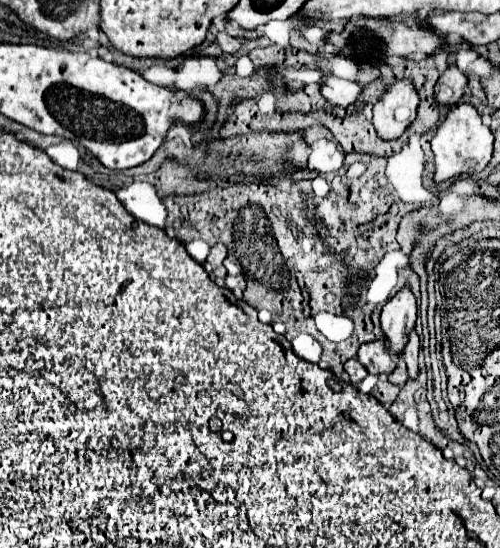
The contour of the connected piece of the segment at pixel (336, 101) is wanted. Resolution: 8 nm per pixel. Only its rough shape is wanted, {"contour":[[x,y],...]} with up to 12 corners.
{"contour":[[338,77],[322,83],[322,95],[336,107],[350,107],[362,85]]}

